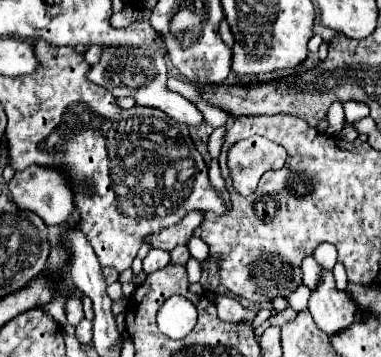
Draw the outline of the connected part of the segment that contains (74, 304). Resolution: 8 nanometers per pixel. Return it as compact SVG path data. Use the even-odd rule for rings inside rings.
M70 299L66 303L66 317L70 325L76 325L84 319L84 311L82 311L82 301L80 299Z

